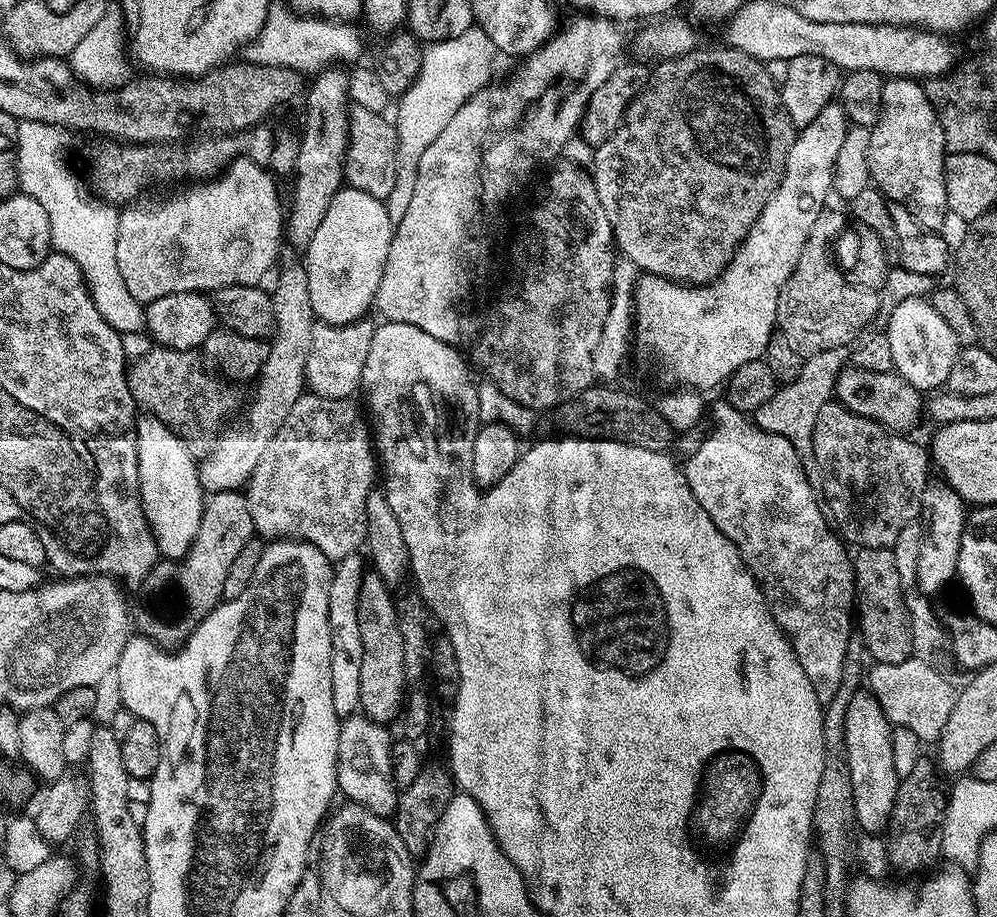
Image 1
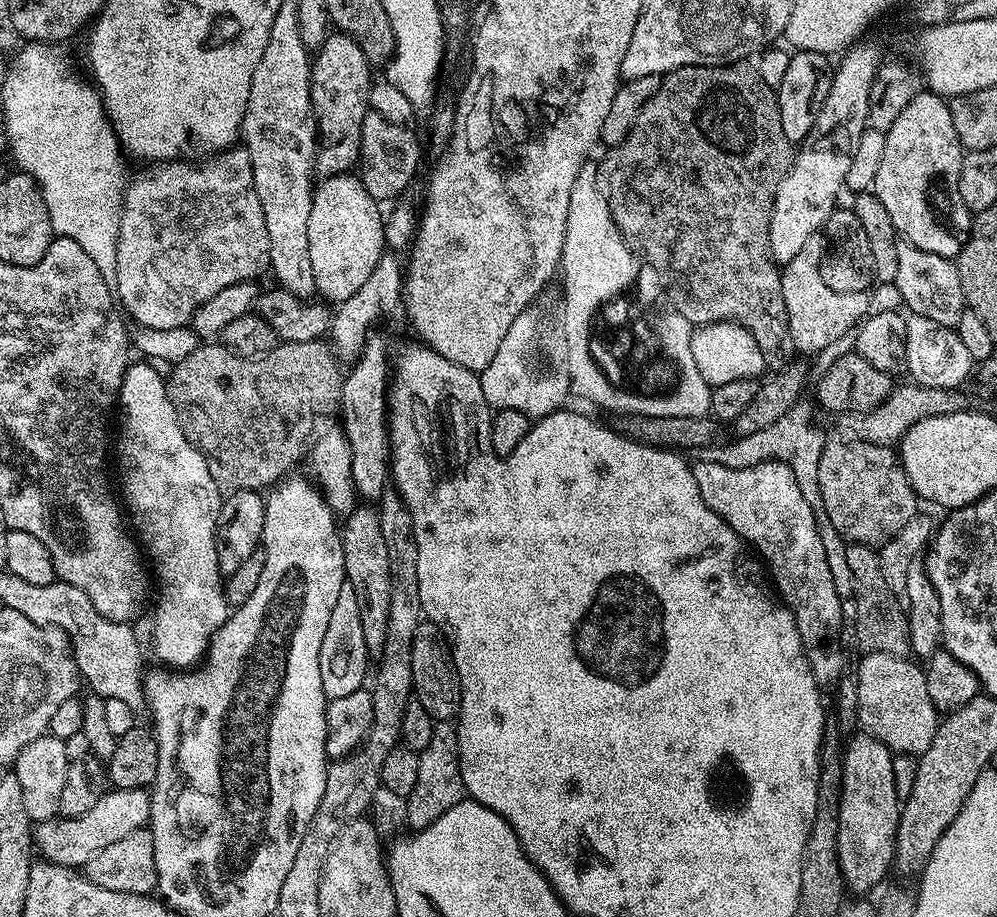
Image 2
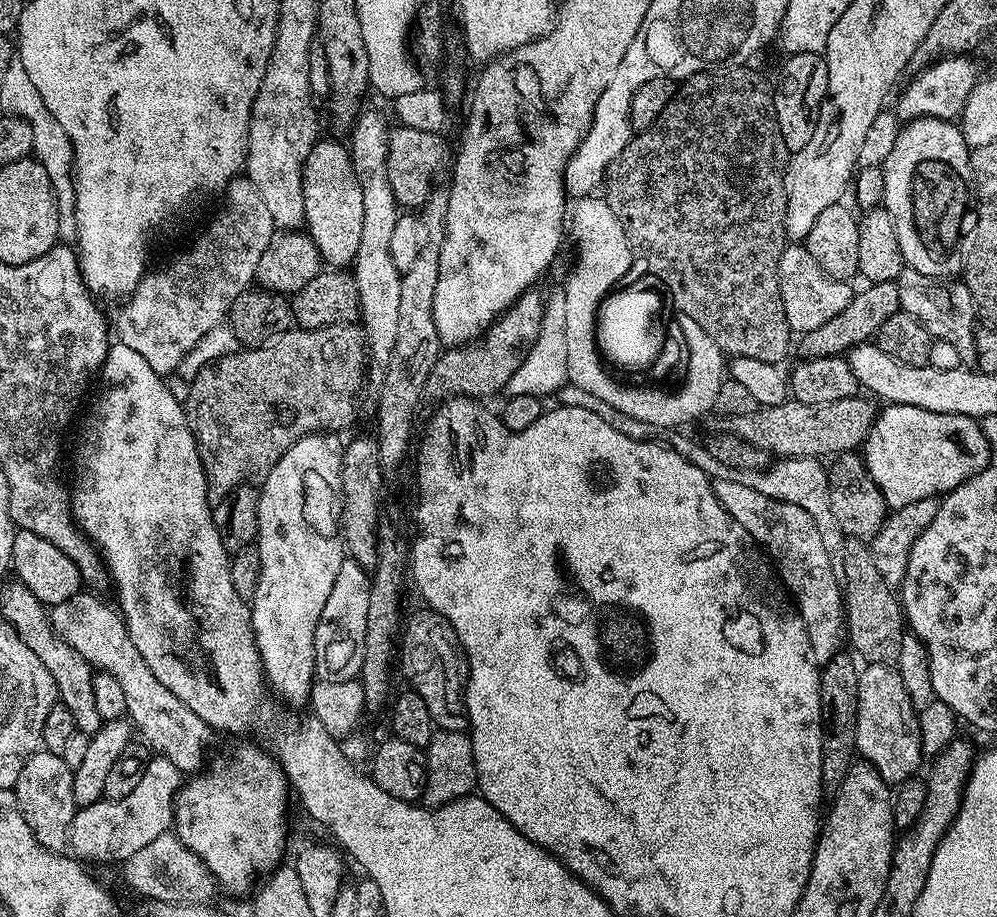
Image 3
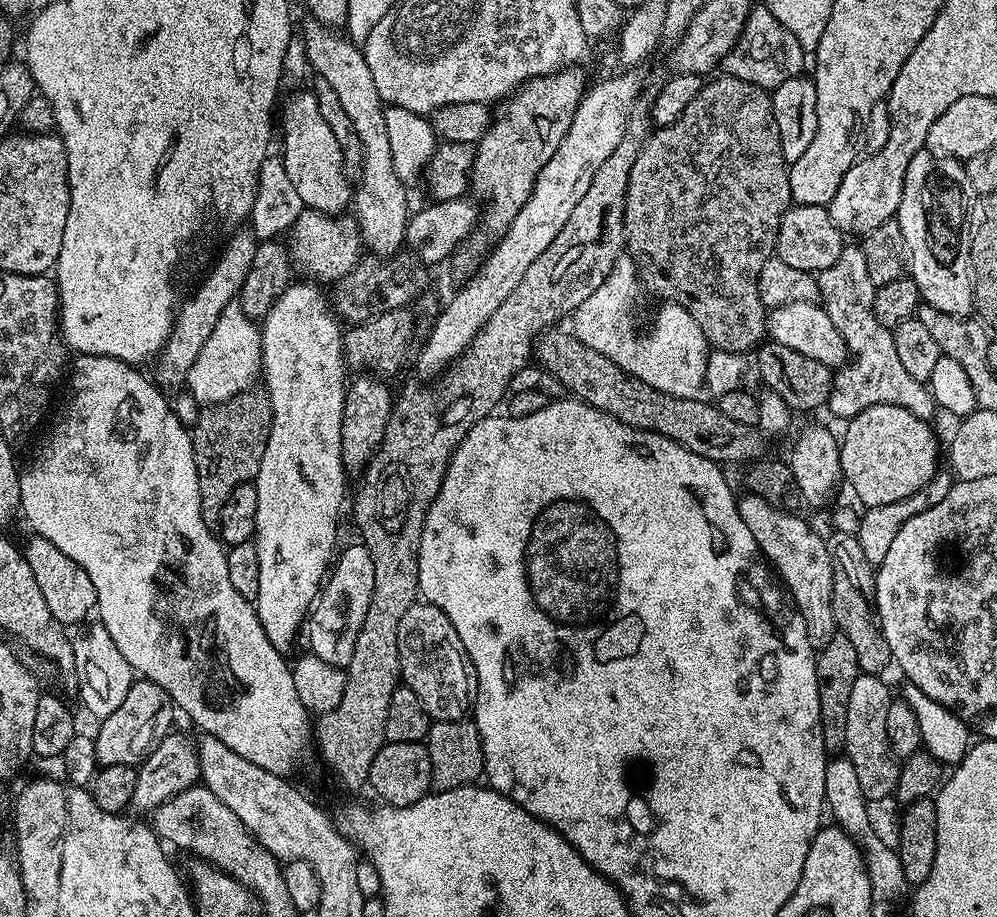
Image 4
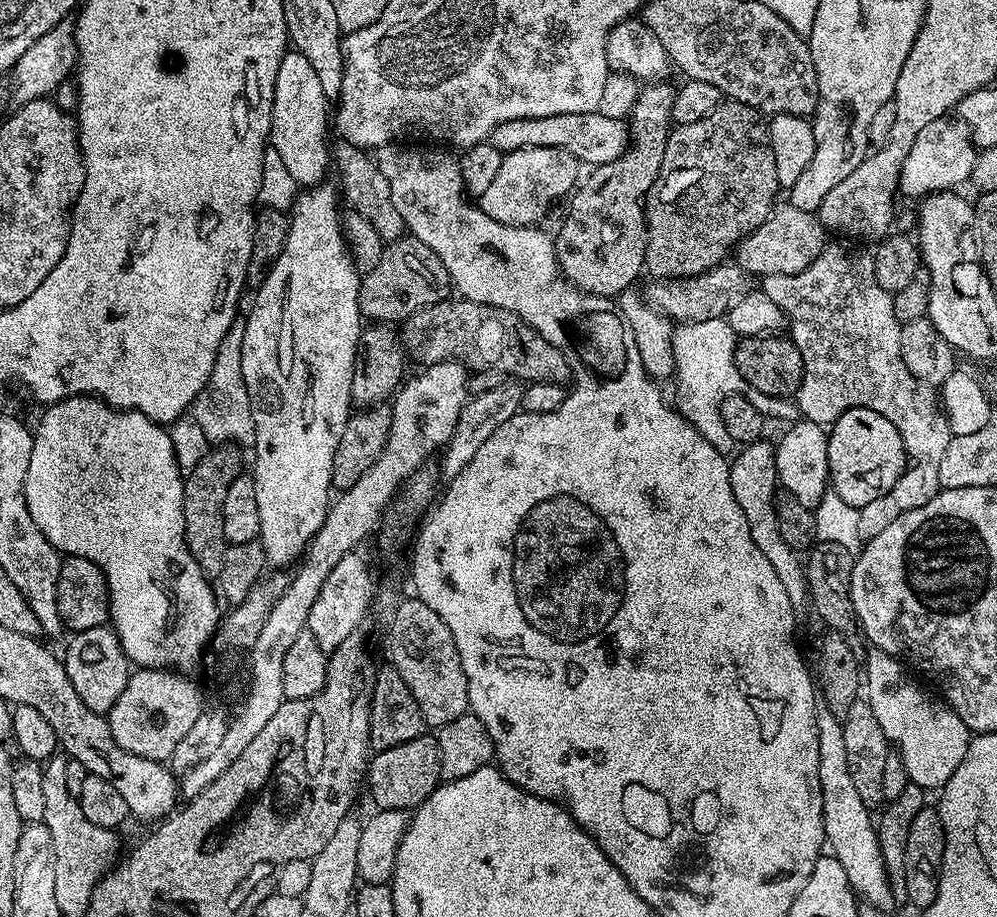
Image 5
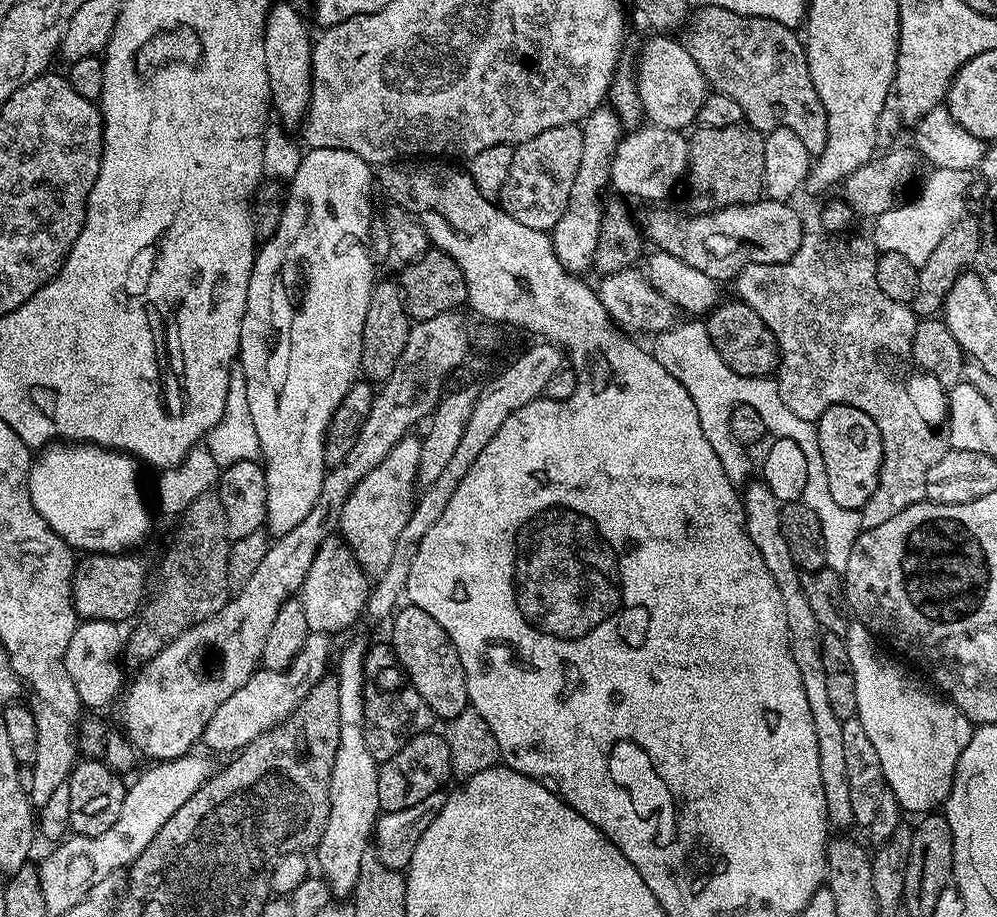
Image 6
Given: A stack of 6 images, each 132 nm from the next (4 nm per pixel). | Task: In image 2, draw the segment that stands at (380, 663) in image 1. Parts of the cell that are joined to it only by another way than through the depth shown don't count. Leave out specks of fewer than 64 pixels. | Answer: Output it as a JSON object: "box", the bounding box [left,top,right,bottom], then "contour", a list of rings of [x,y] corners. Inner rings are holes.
{"box":[340,506,390,654],"contour":[[[357,506],[343,521],[340,541],[344,555],[344,578],[347,584],[354,586],[354,595],[358,597],[362,614],[362,634],[366,637],[368,651],[376,654],[380,648],[386,646],[386,622],[390,614],[390,557],[386,551],[386,538],[382,535],[379,511],[372,506]]]}

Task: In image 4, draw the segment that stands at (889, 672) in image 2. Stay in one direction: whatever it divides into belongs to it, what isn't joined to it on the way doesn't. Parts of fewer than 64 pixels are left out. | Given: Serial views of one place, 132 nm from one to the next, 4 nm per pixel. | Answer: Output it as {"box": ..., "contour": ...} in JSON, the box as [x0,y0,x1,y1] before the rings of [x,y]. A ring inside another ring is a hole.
{"box":[842,674,900,802],"contour":[[[862,674],[854,682],[850,690],[850,706],[846,706],[846,742],[842,749],[843,755],[854,766],[864,799],[869,802],[891,797],[900,773],[900,764],[892,755],[886,738],[886,714],[890,714],[894,693],[880,679],[876,674]]]}

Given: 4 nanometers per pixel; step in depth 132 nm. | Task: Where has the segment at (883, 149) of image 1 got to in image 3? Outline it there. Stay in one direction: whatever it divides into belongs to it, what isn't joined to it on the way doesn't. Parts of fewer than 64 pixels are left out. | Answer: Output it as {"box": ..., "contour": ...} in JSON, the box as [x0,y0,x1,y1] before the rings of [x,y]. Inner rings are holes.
{"box":[882,116,978,278],"contour":[[[921,116],[919,120],[909,120],[903,125],[898,134],[898,142],[894,142],[894,150],[890,150],[890,158],[886,158],[886,162],[882,165],[884,173],[884,198],[882,207],[894,218],[894,230],[898,230],[898,246],[902,246],[902,258],[905,265],[914,270],[918,270],[918,274],[930,276],[933,278],[956,278],[963,273],[964,263],[962,262],[962,254],[960,246],[964,243],[964,239],[970,234],[970,230],[978,222],[978,208],[974,203],[968,204],[974,200],[974,189],[972,186],[972,171],[970,170],[970,162],[968,157],[970,149],[964,140],[964,135],[960,133],[959,127],[952,120],[939,120],[933,116]]]}

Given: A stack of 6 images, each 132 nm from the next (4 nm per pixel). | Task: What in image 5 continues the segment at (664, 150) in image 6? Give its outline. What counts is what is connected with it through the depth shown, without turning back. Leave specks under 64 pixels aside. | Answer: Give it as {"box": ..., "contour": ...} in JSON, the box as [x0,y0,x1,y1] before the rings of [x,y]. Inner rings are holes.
{"box":[487,112,630,166],"contour":[[[587,112],[586,114],[554,114],[550,118],[514,118],[514,122],[502,122],[491,134],[487,143],[493,144],[498,151],[513,152],[519,148],[533,148],[534,146],[550,146],[561,148],[570,154],[574,154],[577,160],[588,166],[614,162],[627,150],[630,143],[630,128],[624,120],[618,118],[606,118],[600,112]]]}

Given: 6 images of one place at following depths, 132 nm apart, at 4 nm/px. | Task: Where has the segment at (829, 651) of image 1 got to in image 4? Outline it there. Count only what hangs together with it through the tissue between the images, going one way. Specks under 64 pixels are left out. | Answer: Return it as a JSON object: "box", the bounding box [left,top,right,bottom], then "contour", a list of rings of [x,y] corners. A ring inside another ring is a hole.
{"box":[738,494,838,649],"contour":[[[744,494],[739,497],[738,503],[742,522],[746,522],[750,534],[754,534],[754,542],[758,542],[765,560],[782,581],[800,618],[806,622],[806,634],[813,649],[824,648],[838,632],[832,609],[832,559],[825,537],[820,537],[802,517],[796,516],[800,514],[775,508],[766,502],[766,498]]]}

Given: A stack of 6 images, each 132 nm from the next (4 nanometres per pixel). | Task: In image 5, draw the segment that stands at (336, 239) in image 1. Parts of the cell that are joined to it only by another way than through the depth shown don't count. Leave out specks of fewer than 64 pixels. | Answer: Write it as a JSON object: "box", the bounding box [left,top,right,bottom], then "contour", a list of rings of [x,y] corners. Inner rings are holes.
{"box":[268,51,330,186],"contour":[[[285,51],[282,62],[278,62],[278,78],[274,78],[272,125],[268,139],[270,147],[278,150],[283,165],[300,186],[319,183],[325,177],[324,171],[330,168],[328,128],[330,132],[330,98],[322,90],[318,70],[310,66],[306,54]]]}

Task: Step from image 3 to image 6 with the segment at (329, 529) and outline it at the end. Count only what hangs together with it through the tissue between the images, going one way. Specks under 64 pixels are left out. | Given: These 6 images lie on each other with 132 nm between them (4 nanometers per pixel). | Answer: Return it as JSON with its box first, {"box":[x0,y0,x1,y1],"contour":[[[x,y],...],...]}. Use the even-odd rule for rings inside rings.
{"box":[238,148,374,537],"contour":[[[308,148],[307,151],[303,153],[301,165],[298,166],[297,173],[294,174],[291,180],[287,181],[284,209],[282,210],[282,222],[278,222],[278,230],[274,230],[274,234],[271,238],[263,241],[263,243],[259,245],[256,253],[256,261],[252,267],[252,273],[250,274],[250,290],[248,291],[248,301],[246,302],[246,314],[242,318],[242,334],[240,335],[238,367],[243,370],[244,377],[246,378],[246,402],[250,402],[250,418],[254,418],[254,430],[258,430],[260,455],[263,457],[262,463],[264,466],[264,473],[266,474],[266,514],[268,515],[266,528],[273,537],[281,536],[290,530],[294,530],[294,526],[298,526],[298,522],[302,522],[302,518],[306,518],[306,514],[310,514],[310,510],[314,510],[314,506],[320,497],[322,482],[324,481],[324,473],[326,471],[326,463],[324,464],[324,440],[326,444],[326,437],[329,435],[333,419],[336,416],[336,411],[342,402],[342,398],[346,398],[346,394],[358,380],[360,359],[362,358],[362,326],[366,326],[366,306],[370,306],[370,294],[372,293],[372,285],[374,283],[374,277],[372,277],[374,261],[372,259],[372,252],[368,248],[368,231],[370,230],[370,226],[374,219],[371,204],[372,184],[374,188],[373,165],[366,163],[362,158],[358,158],[358,154],[350,154],[350,150],[342,150],[341,148]]]}

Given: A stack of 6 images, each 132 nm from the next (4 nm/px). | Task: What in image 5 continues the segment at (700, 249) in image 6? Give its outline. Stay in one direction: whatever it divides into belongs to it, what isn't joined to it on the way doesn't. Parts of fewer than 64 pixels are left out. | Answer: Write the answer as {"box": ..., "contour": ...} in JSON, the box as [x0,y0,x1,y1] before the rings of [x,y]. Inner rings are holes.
{"box":[734,202,826,278],"contour":[[[780,202],[773,207],[772,212],[766,218],[766,222],[762,222],[762,226],[758,226],[736,245],[734,260],[744,272],[748,274],[754,272],[758,278],[777,276],[778,274],[798,274],[802,270],[806,270],[806,266],[810,266],[814,262],[814,258],[818,258],[818,254],[823,250],[825,243],[826,229],[820,223],[817,213],[798,210],[798,206],[794,206],[791,202],[784,202],[784,204]]]}

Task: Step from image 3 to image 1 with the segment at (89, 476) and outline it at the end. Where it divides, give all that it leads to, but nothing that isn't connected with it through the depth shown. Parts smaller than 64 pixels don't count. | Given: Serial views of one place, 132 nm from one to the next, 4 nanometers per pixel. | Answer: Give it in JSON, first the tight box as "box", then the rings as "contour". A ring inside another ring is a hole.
{"box":[136,414,206,561],"contour":[[[144,414],[136,421],[138,446],[138,478],[140,479],[140,505],[152,527],[161,557],[179,561],[188,551],[198,534],[202,522],[206,493],[200,484],[197,457],[192,457],[185,444],[156,416]]]}

